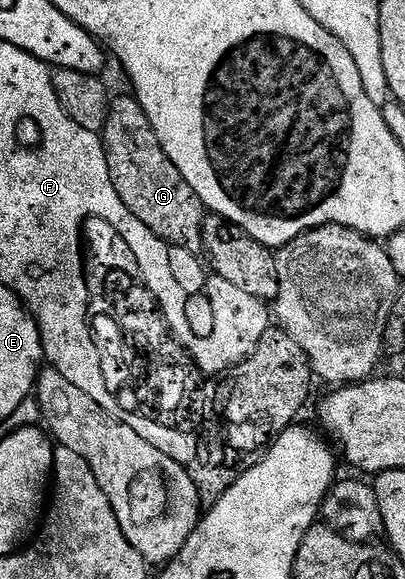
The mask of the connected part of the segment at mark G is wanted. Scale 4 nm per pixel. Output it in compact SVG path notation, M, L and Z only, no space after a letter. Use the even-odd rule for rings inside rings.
M132 95L126 97L114 96L109 102L109 114L103 130L105 154L107 155L107 167L111 171L111 183L115 183L115 191L119 191L119 199L127 203L131 211L133 221L147 223L159 239L163 239L170 247L183 247L187 251L200 254L203 246L203 223L207 216L204 203L195 195L191 183L179 175L179 167L171 163L167 151L163 151L163 143L159 143L159 135L155 135L155 127L151 127L151 119L147 119L147 111L138 103Z

